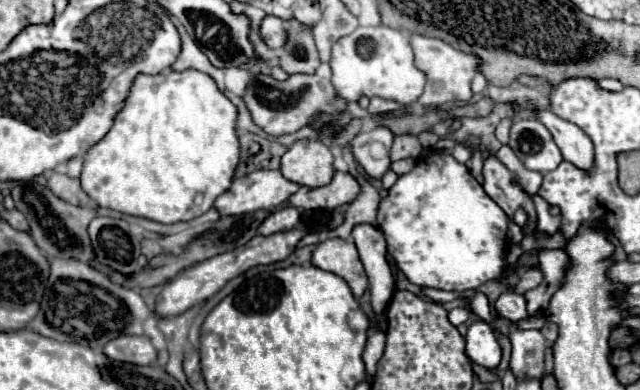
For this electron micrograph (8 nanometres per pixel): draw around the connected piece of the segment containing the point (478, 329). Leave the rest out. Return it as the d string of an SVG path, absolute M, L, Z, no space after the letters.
M476 321L468 327L466 333L466 355L470 361L494 369L498 367L502 359L502 349L498 345L498 339L494 337L492 327L486 321Z

